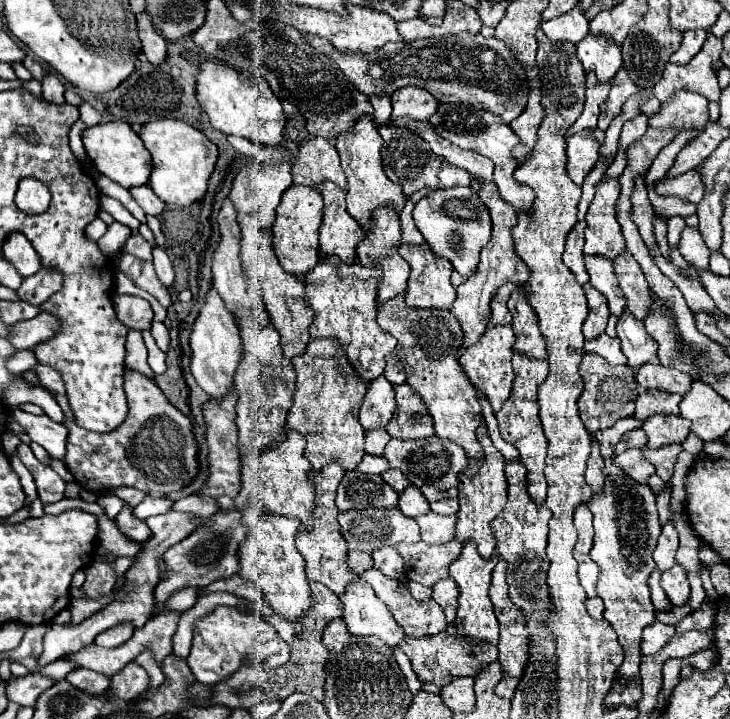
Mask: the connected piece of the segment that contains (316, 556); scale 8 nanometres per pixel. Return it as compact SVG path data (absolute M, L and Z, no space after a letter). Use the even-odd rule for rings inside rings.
M336 462L328 464L320 472L311 471L309 477L315 488L315 506L313 506L313 528L307 532L297 532L297 550L305 560L305 572L307 580L321 582L335 594L341 594L345 590L345 584L353 580L355 574L347 570L345 564L345 554L348 547L345 539L340 532L337 521L339 510L335 504L337 488L344 476L344 471Z

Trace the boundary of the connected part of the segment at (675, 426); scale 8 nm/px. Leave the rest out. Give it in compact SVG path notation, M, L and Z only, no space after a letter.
M653 414L651 418L647 418L647 422L643 422L643 430L649 438L647 448L659 448L665 444L673 444L673 442L683 442L689 434L691 422L687 422L681 416L673 416L673 414Z

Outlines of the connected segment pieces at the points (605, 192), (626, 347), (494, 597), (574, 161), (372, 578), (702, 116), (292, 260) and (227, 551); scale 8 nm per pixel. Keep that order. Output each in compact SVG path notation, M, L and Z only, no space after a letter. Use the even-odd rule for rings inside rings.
M603 176L595 186L595 198L587 210L585 230L585 254L601 254L609 260L625 250L621 226L615 216L615 204L621 192L619 178Z
M625 310L617 320L617 338L621 340L623 354L627 356L631 368L657 360L657 342L645 332L643 322L637 320L629 310Z
M503 560L497 562L495 570L493 570L493 582L491 582L491 590L489 590L489 596L491 596L491 602L495 606L495 616L499 620L499 664L501 664L501 672L503 672L503 678L501 682L495 686L495 694L499 698L507 698L511 700L513 694L515 694L515 688L519 684L519 678L523 674L523 666L527 662L527 628L525 628L525 618L523 614L519 612L519 608L509 600L509 594L507 594L507 580L505 580L505 568L507 564Z
M587 130L583 134L573 134L571 138L567 138L567 176L577 186L581 186L585 176L593 170L603 138L605 132L601 130Z
M375 568L363 574L363 580L373 586L379 600L389 608L395 622L405 630L405 634L425 636L445 630L447 620L443 608L435 600L417 602L399 580L391 580Z
M679 90L671 102L661 104L661 110L649 118L651 128L669 128L673 126L677 132L697 130L701 133L709 124L707 98Z
M291 184L289 190L283 192L281 204L277 208L277 218L273 224L273 252L279 258L283 270L303 276L319 262L319 236L317 230L323 218L323 200L317 188Z
M239 510L231 512L219 512L209 528L197 528L191 532L185 540L181 540L177 546L171 546L167 554L163 556L165 560L165 574L155 586L155 610L157 614L167 608L167 600L171 594L183 590L183 588L203 588L209 586L215 580L221 578L231 578L237 572L237 558L235 550L239 542L247 536L247 528L239 522Z

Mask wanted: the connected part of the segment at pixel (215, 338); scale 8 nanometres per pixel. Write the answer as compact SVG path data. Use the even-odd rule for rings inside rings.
M211 284L209 292L205 296L205 306L201 306L199 316L191 330L191 374L193 374L195 382L211 398L219 398L233 386L233 374L235 374L235 368L237 368L241 356L243 356L241 354L241 336L239 336L235 318L229 314L223 300L215 292L215 286Z

